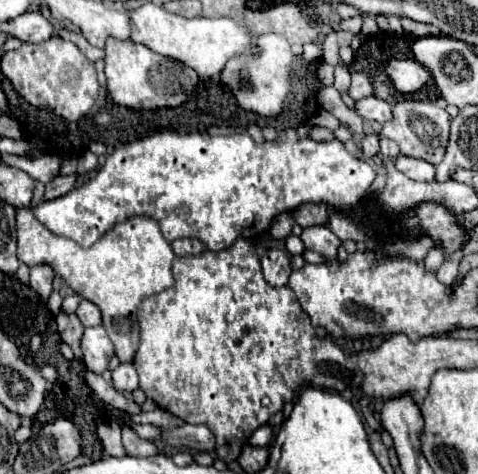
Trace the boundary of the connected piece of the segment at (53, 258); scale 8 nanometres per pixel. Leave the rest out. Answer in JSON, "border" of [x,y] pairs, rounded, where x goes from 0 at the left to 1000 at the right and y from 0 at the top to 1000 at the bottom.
{"border":[[[65,437],[36,441],[36,538],[40,551],[73,563],[73,555],[107,555],[115,576],[178,631],[195,635],[215,665],[215,690],[241,728],[241,749],[262,766],[278,762],[291,732],[291,639],[366,597],[358,555],[366,534],[358,513],[337,496],[333,470],[316,458],[274,458],[266,470],[241,475],[186,525],[165,521],[149,504],[119,500],[98,487],[69,454]]]}

